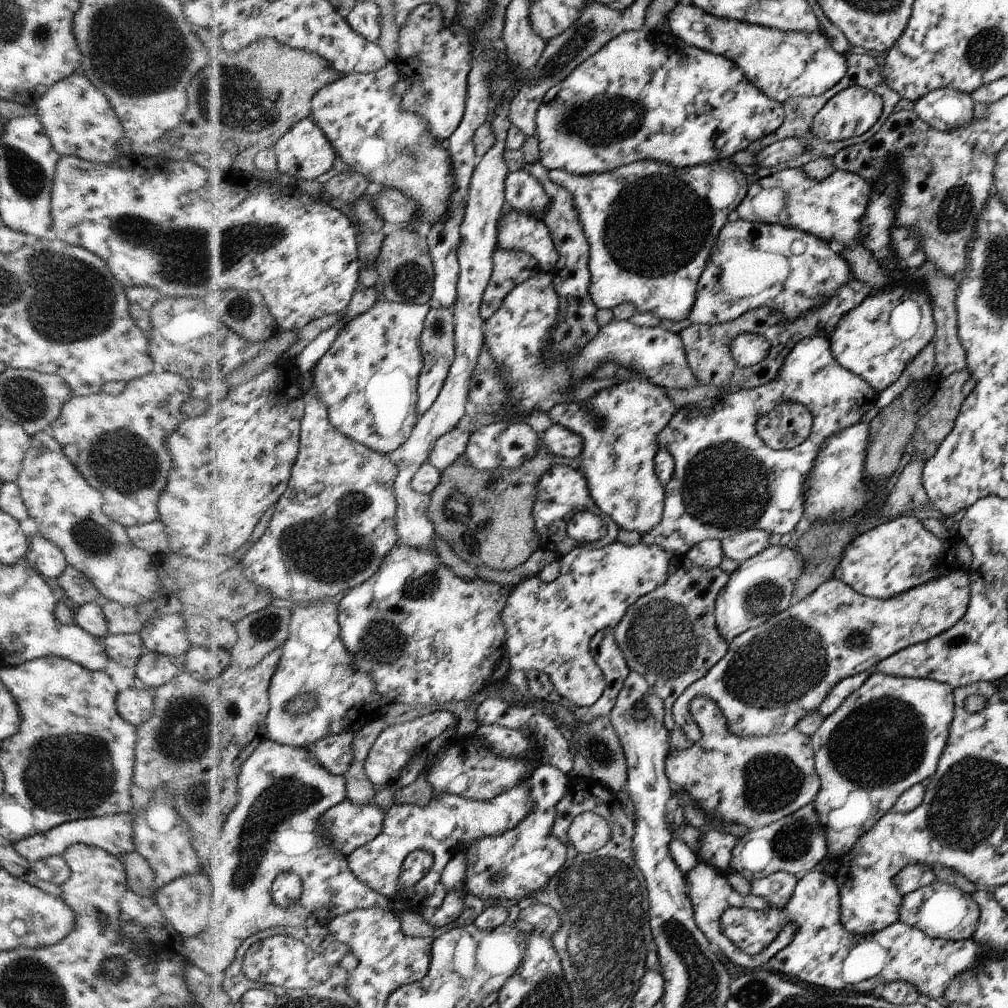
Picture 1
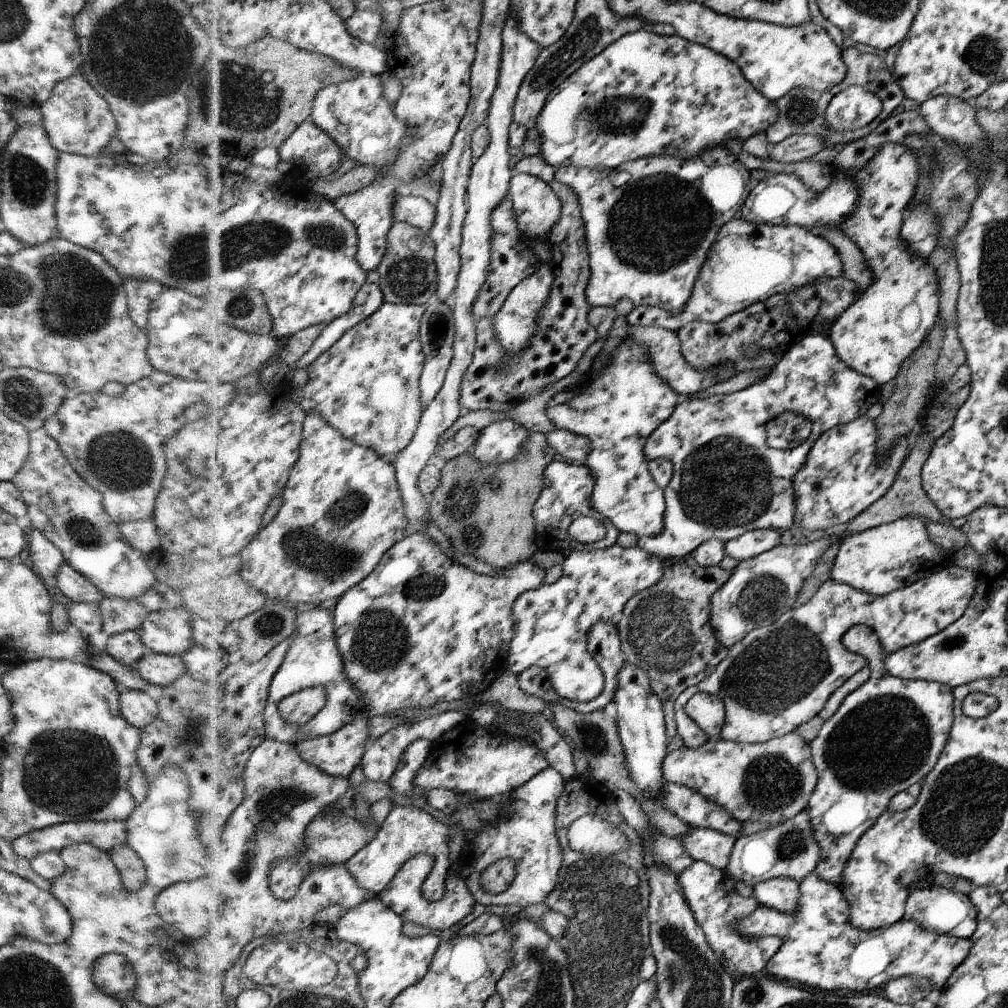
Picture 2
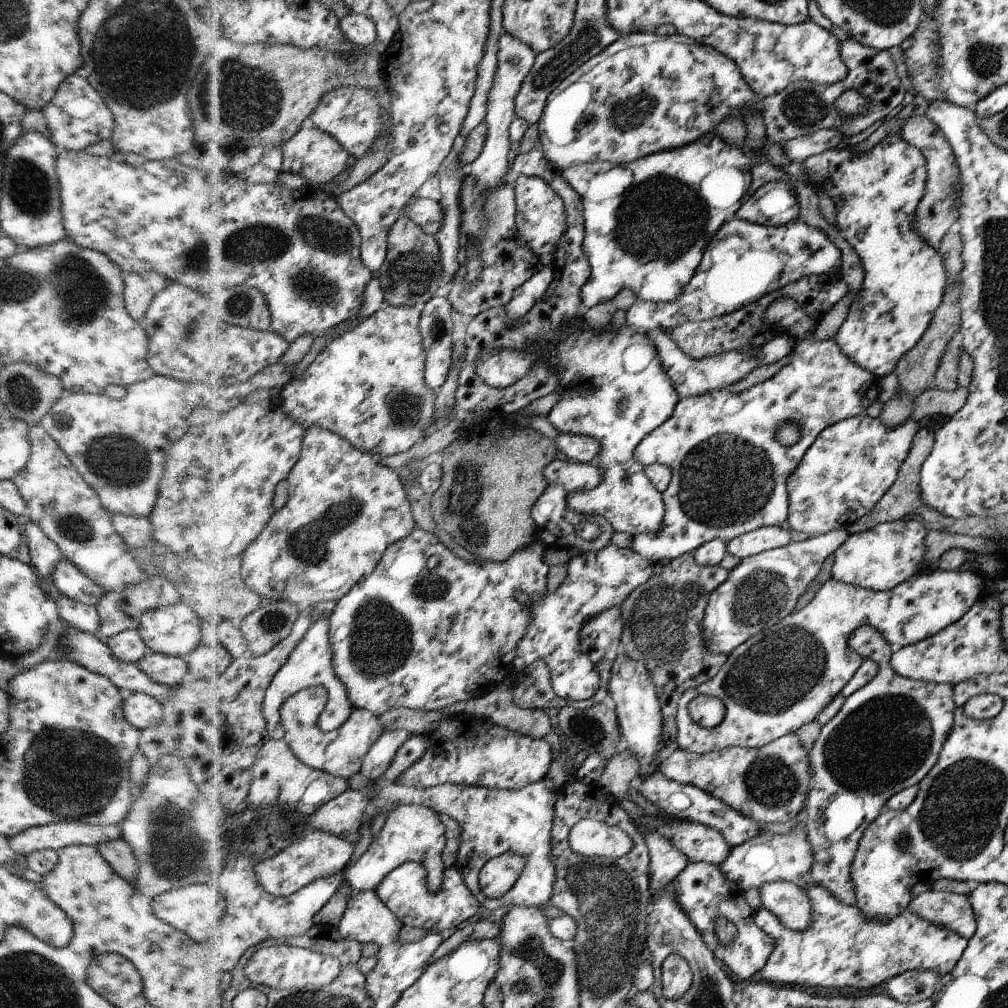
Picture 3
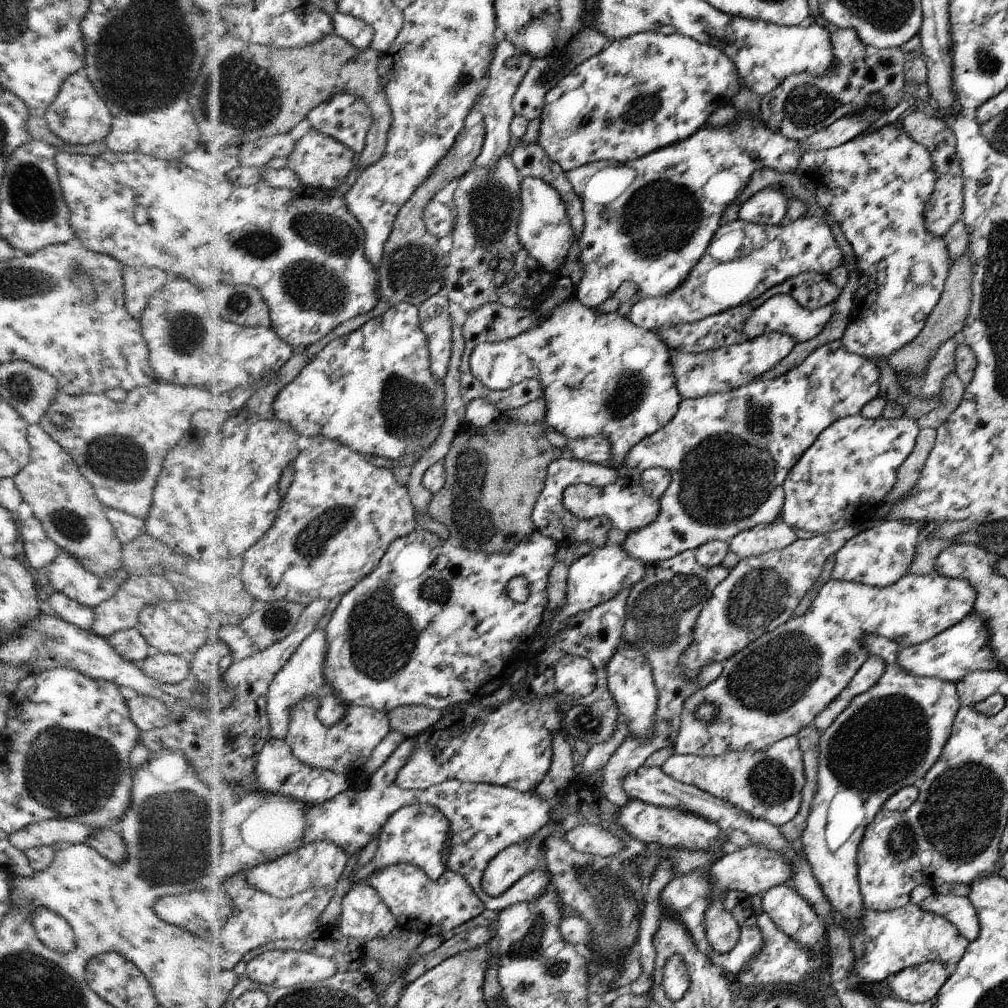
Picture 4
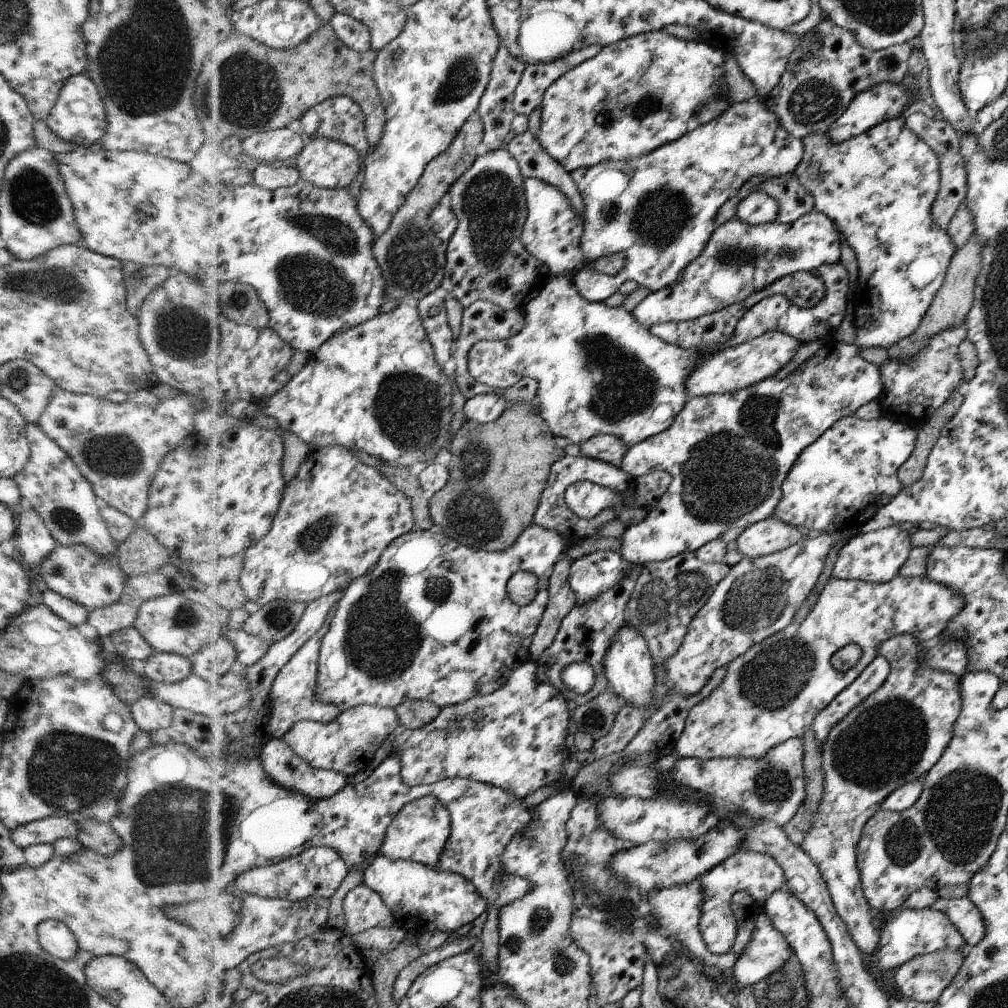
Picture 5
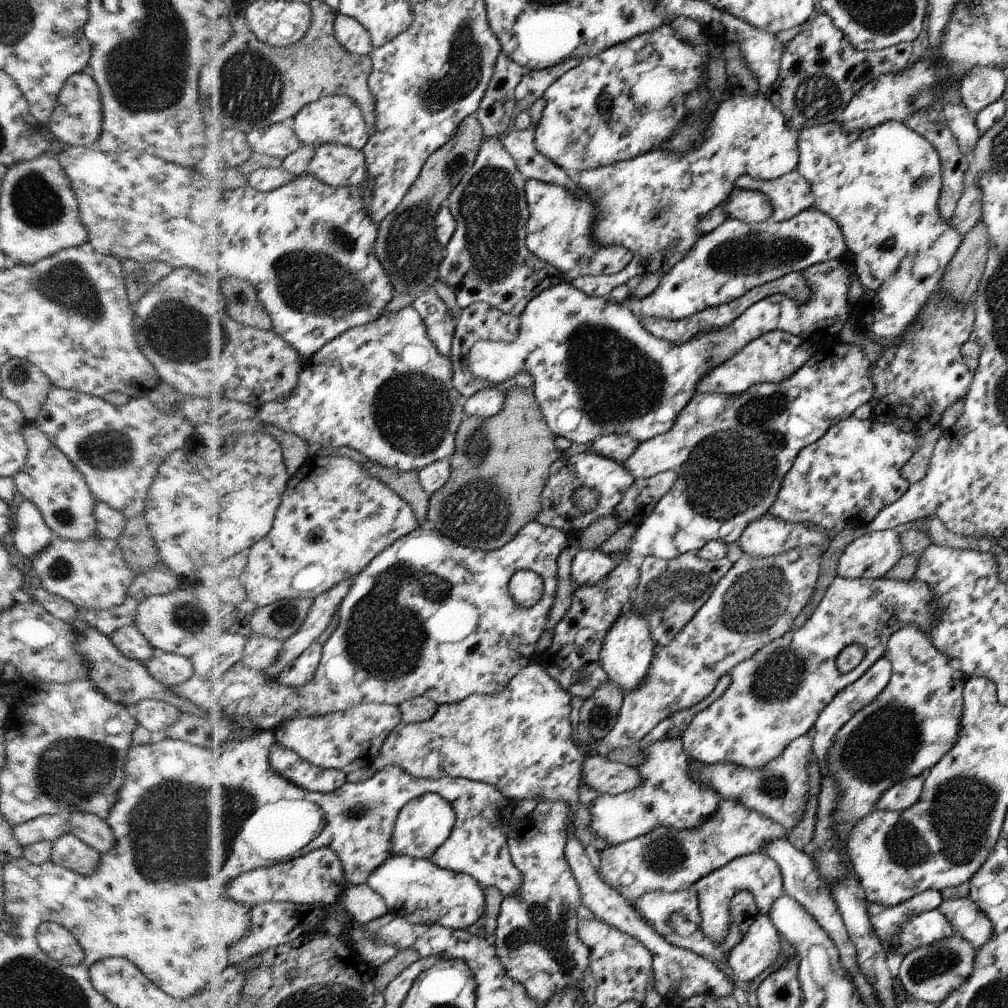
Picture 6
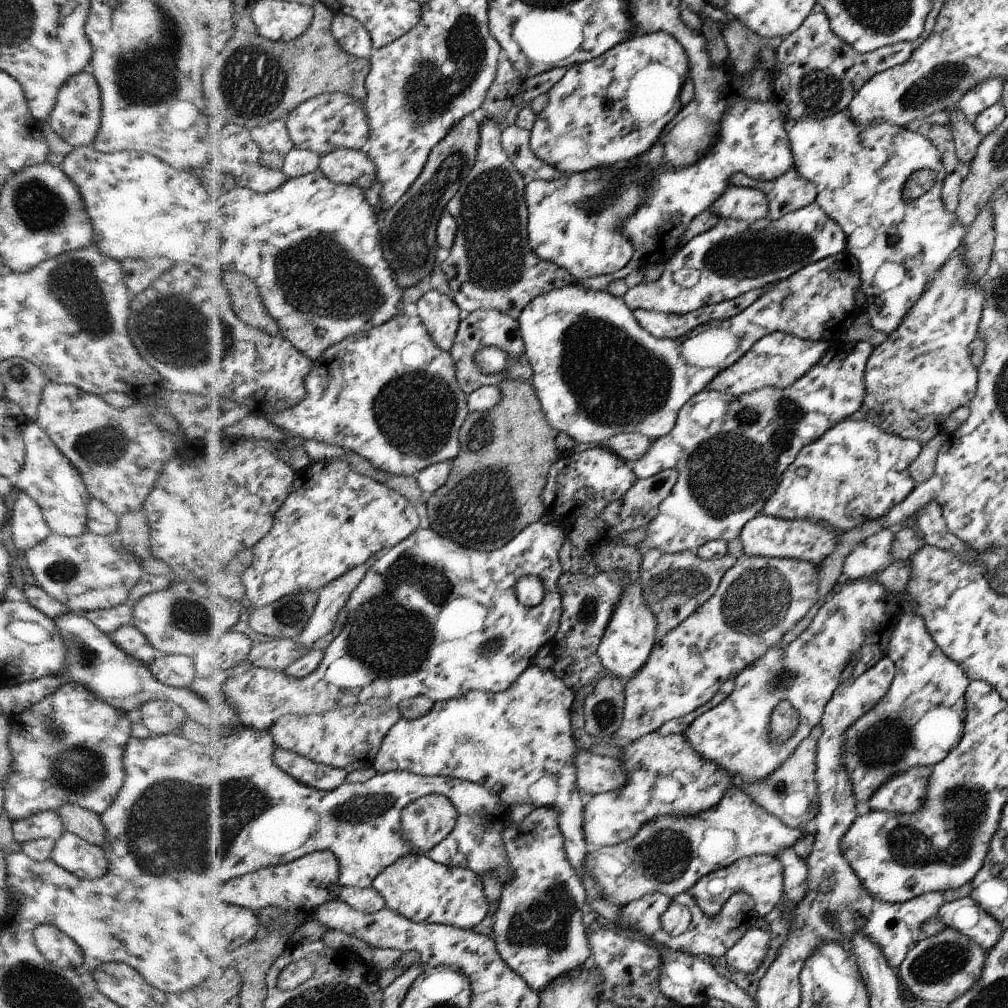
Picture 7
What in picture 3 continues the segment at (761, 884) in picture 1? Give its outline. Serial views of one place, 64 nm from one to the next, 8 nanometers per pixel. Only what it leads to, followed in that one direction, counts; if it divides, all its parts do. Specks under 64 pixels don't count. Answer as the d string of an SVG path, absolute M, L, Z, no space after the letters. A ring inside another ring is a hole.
M774 881L761 887L761 903L764 909L768 909L777 916L787 929L793 931L805 931L813 924L813 908L806 890L790 881Z

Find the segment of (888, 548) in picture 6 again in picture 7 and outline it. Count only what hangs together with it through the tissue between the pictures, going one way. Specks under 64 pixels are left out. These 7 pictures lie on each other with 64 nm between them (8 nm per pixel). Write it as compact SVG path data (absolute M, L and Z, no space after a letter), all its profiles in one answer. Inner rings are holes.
M886 528L861 543L846 557L843 580L874 578L876 572L887 568L891 562L892 532Z

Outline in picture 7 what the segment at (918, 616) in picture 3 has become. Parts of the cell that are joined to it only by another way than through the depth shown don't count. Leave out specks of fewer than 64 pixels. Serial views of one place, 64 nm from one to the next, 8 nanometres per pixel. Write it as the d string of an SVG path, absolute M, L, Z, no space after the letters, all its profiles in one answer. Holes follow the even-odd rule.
M875 578L858 579L852 584L841 585L842 580L835 586L834 596L830 596L818 609L817 616L811 624L790 645L782 649L774 647L767 651L758 662L747 667L734 679L734 688L727 699L718 706L701 714L684 733L690 745L705 758L717 765L725 767L732 775L736 775L748 785L756 785L768 779L781 765L788 761L805 738L810 736L810 730L820 722L824 706L840 682L840 674L849 660L854 658L853 674L860 676L870 670L882 657L886 657L893 630L906 613L915 614L916 604L904 593L894 596L887 592L882 585L876 584ZM790 701L799 712L799 725L796 732L785 743L774 743L769 736L770 717L778 704Z

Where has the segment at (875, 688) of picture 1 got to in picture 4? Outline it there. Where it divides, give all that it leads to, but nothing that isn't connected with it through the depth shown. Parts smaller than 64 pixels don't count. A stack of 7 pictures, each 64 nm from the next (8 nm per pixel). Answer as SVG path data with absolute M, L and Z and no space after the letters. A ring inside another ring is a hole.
M869 635L863 639L863 643L870 656L881 656L884 659L886 668L877 683L866 693L854 698L854 702L821 734L817 746L817 791L811 802L806 828L799 840L814 878L820 883L833 910L851 923L858 923L866 910L857 865L857 850L864 840L865 830L894 793L905 786L919 784L940 760L961 708L957 683L938 677L913 675L898 665L899 652L904 648L899 642Z

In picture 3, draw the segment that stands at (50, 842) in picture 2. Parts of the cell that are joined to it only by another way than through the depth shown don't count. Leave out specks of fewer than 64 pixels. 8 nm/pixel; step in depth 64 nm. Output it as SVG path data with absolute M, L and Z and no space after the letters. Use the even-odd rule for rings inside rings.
M58 821L30 827L9 838L18 854L28 856L35 850L58 850L68 845L94 845L121 837L120 825L91 825L87 822Z

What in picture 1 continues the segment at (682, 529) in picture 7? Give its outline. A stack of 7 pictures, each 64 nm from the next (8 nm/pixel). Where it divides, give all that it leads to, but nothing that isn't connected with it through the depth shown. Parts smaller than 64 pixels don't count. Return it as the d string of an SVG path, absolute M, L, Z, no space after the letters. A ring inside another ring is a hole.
M814 335L813 337L804 337L800 339L793 347L792 350L786 355L783 360L781 369L777 372L777 375L767 383L763 383L759 387L752 387L751 389L742 389L736 392L726 392L719 396L716 396L713 400L706 400L699 402L698 404L689 404L677 409L674 413L672 420L669 424L658 433L657 442L660 447L665 447L669 450L672 455L676 468L673 472L673 478L669 484L665 486L665 506L664 514L661 518L661 524L650 530L649 533L641 535L641 542L645 545L654 545L663 548L666 552L676 556L686 556L689 550L694 545L700 544L701 541L706 539L718 539L721 541L726 537L737 535L746 530L760 529L767 530L770 534L789 534L794 528L797 528L804 520L804 502L805 502L805 484L806 479L809 475L809 470L814 464L814 459L818 454L820 445L835 432L841 431L842 429L848 429L849 426L856 425L864 414L865 409L870 405L875 405L878 400L880 392L874 387L871 387L860 375L854 374L851 370L843 367L841 363L837 361L837 357L831 350L831 342L829 336ZM782 403L800 403L803 404L807 409L812 410L813 425L811 428L811 435L796 448L793 449L778 449L774 450L771 448L764 439L758 434L757 422L762 415L765 414L766 410L771 410Z

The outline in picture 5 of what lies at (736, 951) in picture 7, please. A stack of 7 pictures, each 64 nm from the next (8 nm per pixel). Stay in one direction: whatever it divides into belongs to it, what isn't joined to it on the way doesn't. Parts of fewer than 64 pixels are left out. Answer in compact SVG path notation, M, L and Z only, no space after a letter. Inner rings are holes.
M760 912L756 930L752 931L750 942L733 964L733 979L739 983L740 987L752 987L756 982L760 982L773 972L778 971L778 968L782 968L792 952L791 946L781 931L773 926L772 920L764 912Z

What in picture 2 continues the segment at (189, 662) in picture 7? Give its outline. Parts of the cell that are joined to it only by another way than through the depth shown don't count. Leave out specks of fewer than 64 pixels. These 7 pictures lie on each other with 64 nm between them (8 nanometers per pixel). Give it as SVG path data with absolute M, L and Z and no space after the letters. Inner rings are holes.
M151 651L135 664L137 671L150 683L167 687L187 673L181 656L163 655Z

